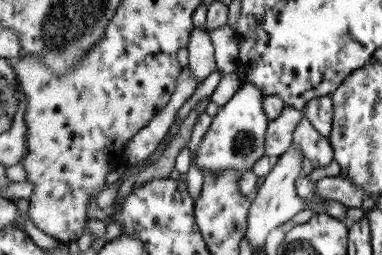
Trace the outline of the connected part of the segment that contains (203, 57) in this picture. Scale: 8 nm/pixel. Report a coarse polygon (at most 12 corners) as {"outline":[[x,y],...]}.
{"outline":[[192,28],[188,65],[196,86],[216,70],[206,31]]}

